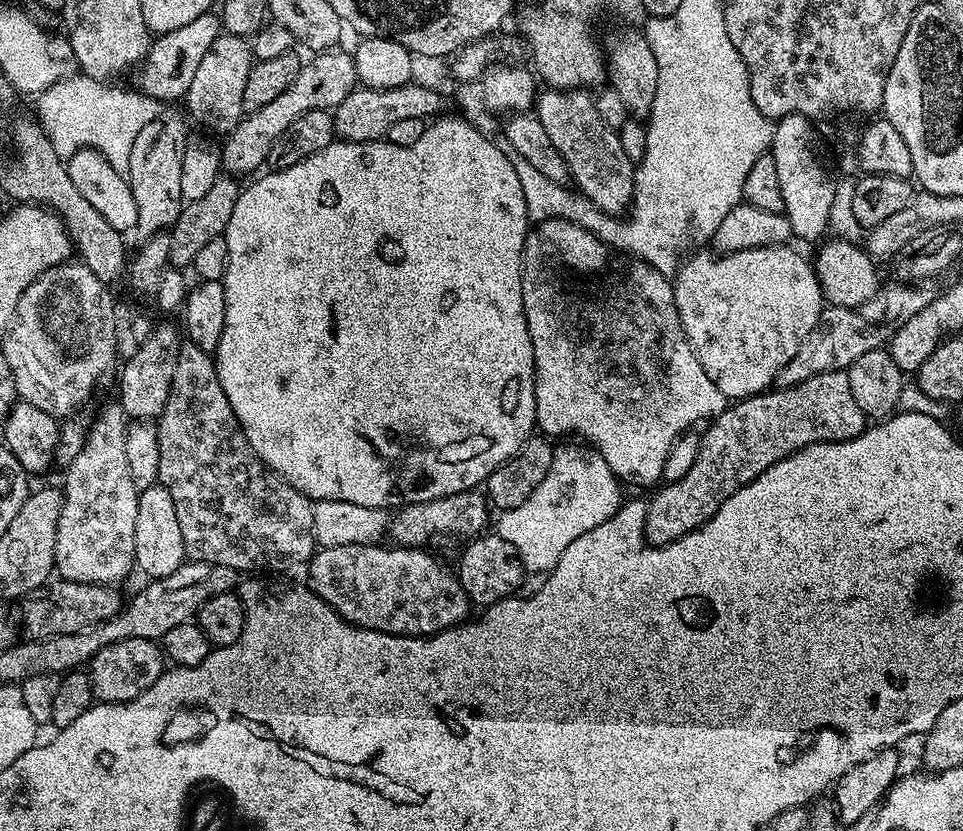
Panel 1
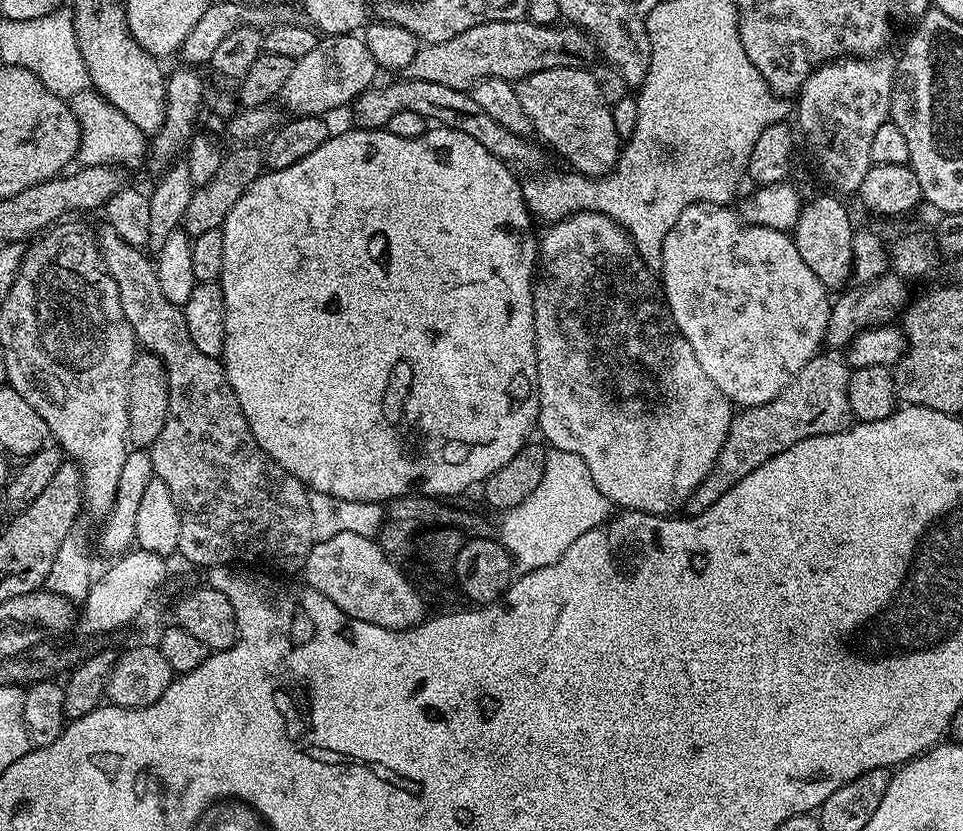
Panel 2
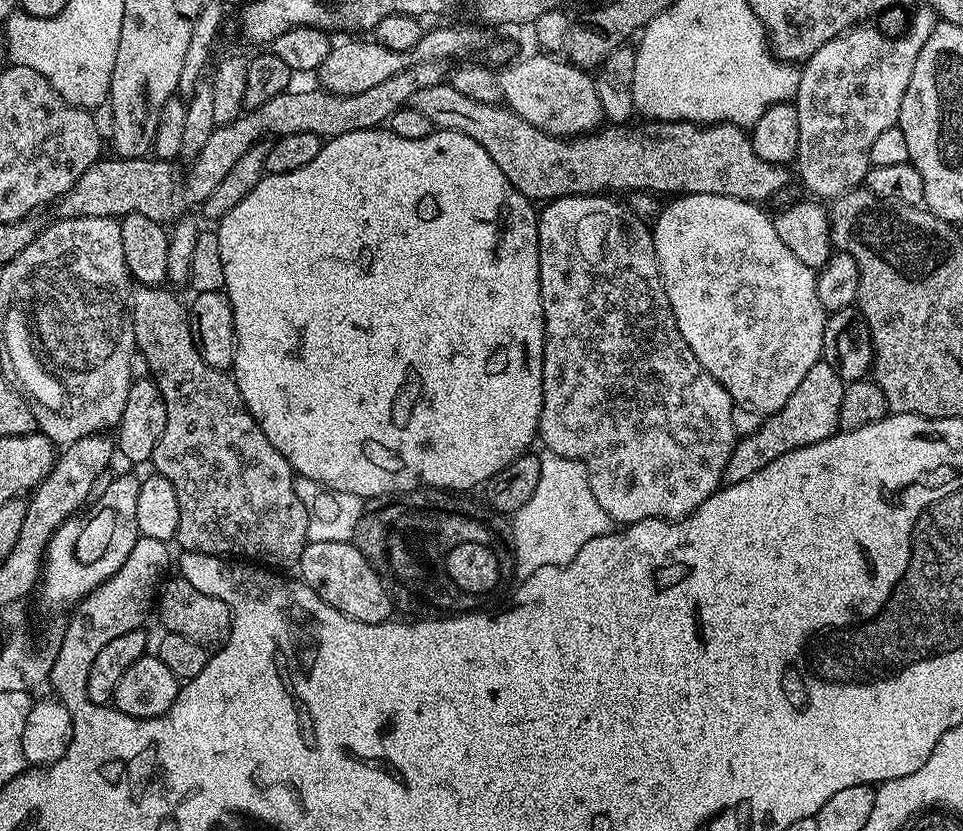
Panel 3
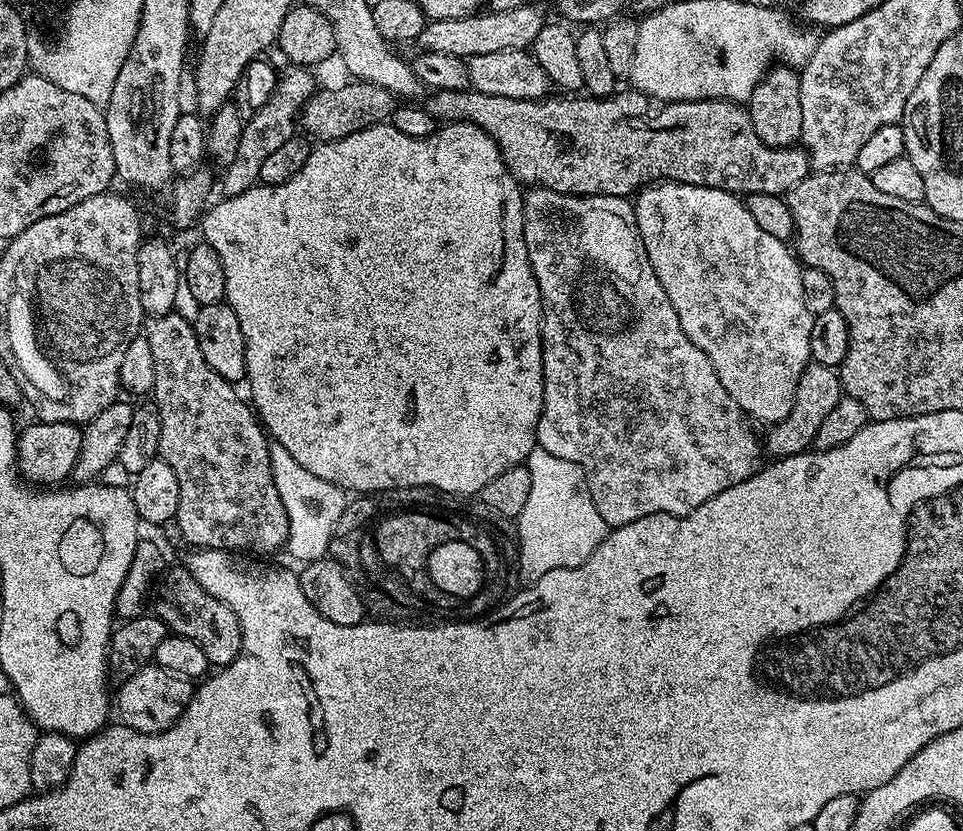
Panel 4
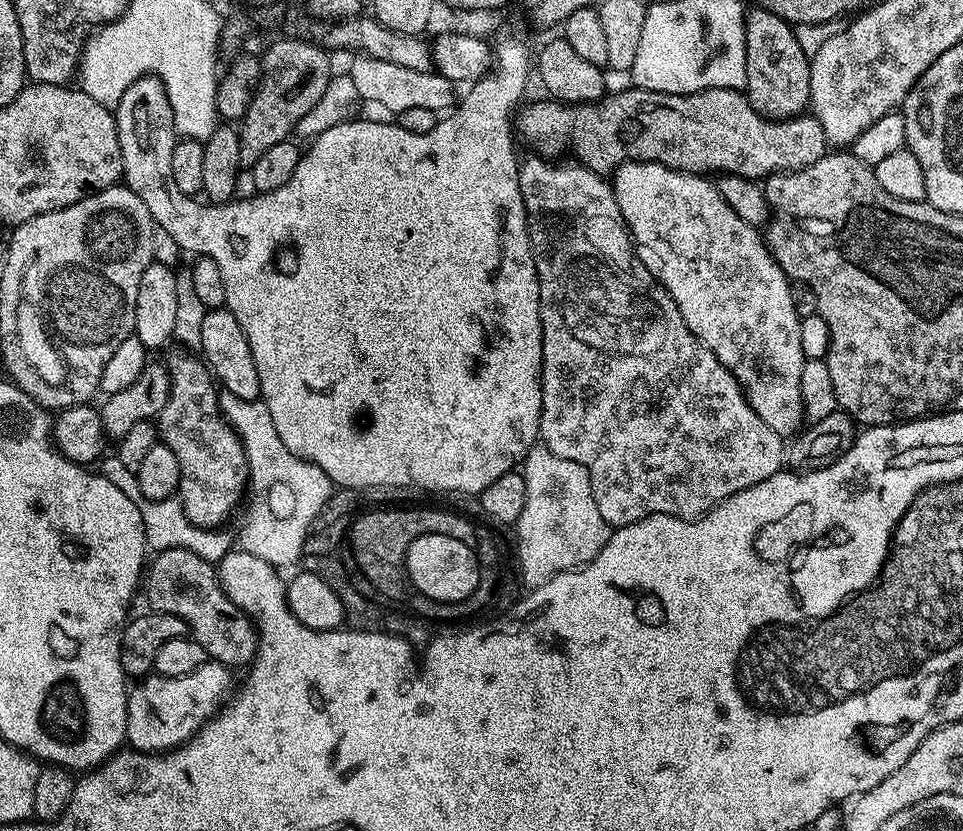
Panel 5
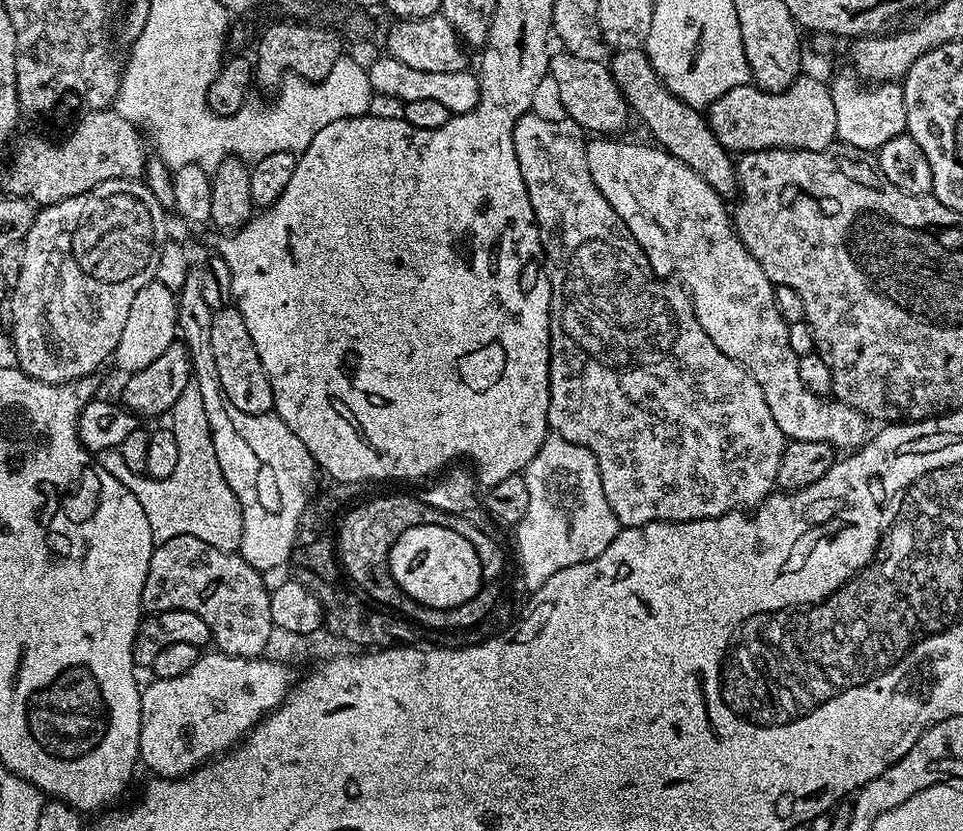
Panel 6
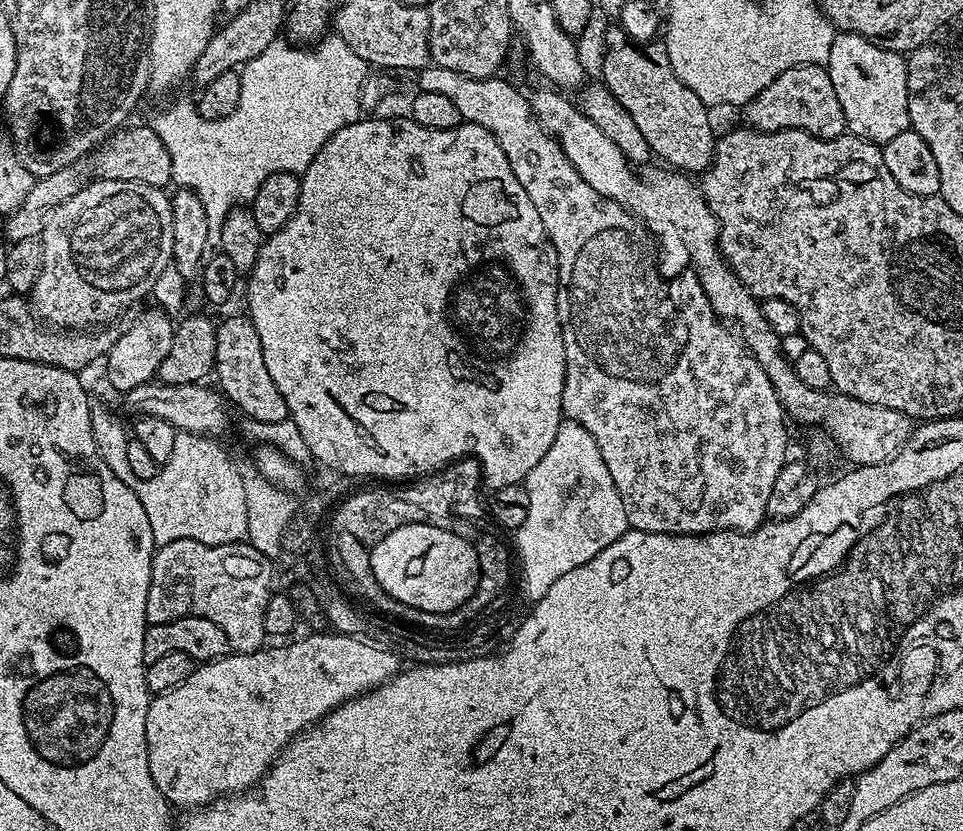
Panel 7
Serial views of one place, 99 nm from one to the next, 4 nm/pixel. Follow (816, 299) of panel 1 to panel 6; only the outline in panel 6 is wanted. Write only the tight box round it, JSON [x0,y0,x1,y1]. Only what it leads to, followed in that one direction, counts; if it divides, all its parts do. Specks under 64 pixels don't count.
[587,138,870,450]

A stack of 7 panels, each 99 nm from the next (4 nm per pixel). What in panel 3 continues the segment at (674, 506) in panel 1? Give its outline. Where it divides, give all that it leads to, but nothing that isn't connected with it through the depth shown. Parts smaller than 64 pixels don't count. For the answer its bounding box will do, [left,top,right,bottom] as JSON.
[724,362,845,484]

